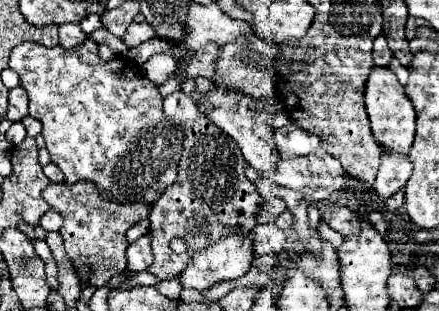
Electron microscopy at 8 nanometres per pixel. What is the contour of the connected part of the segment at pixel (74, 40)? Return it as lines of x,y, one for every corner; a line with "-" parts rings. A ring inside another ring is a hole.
69,22
69,24
61,24
59,26
59,44
63,48
71,48
77,46
79,42
83,42
87,38
87,34
81,30
81,26
77,22

